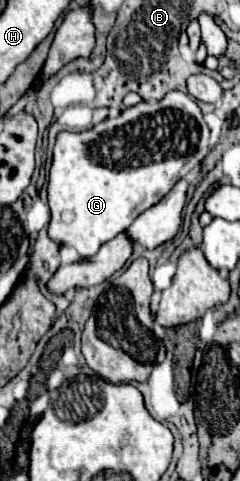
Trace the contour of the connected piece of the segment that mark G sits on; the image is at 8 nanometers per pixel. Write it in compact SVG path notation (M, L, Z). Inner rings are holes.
M168 93L156 103L142 101L128 107L116 119L104 119L96 127L82 133L60 133L54 145L54 161L48 173L48 203L52 209L52 221L48 235L78 251L80 257L92 257L98 249L126 231L132 221L156 205L184 175L186 161L198 149L198 163L210 151L210 129L202 119L202 111L196 101L186 93Z

